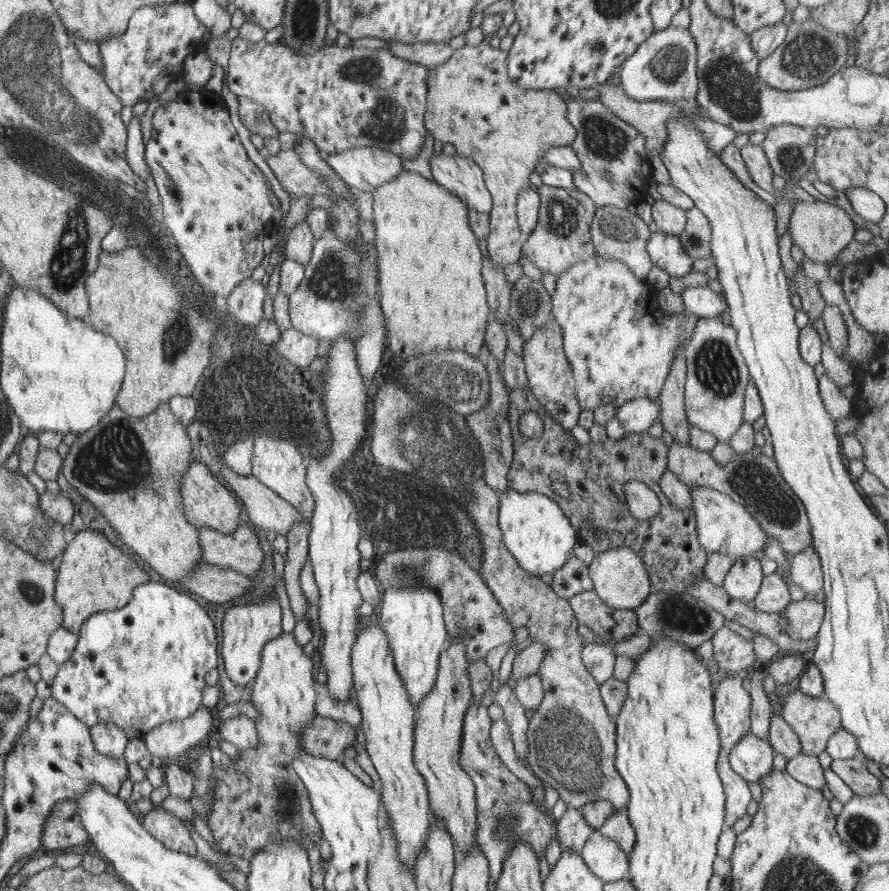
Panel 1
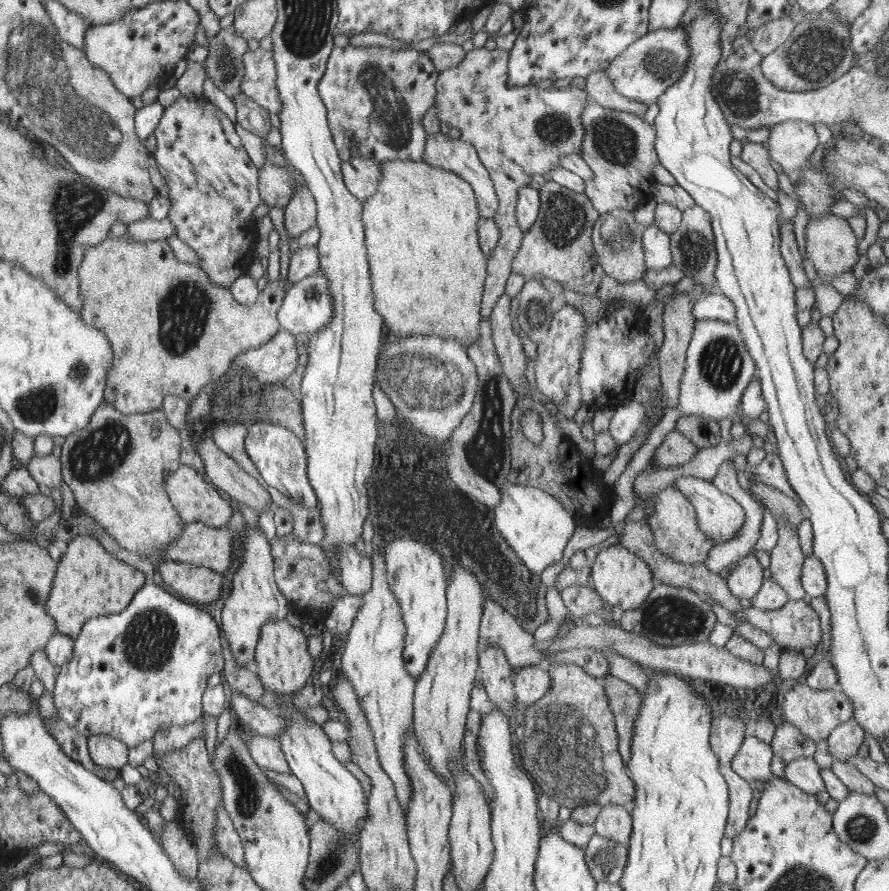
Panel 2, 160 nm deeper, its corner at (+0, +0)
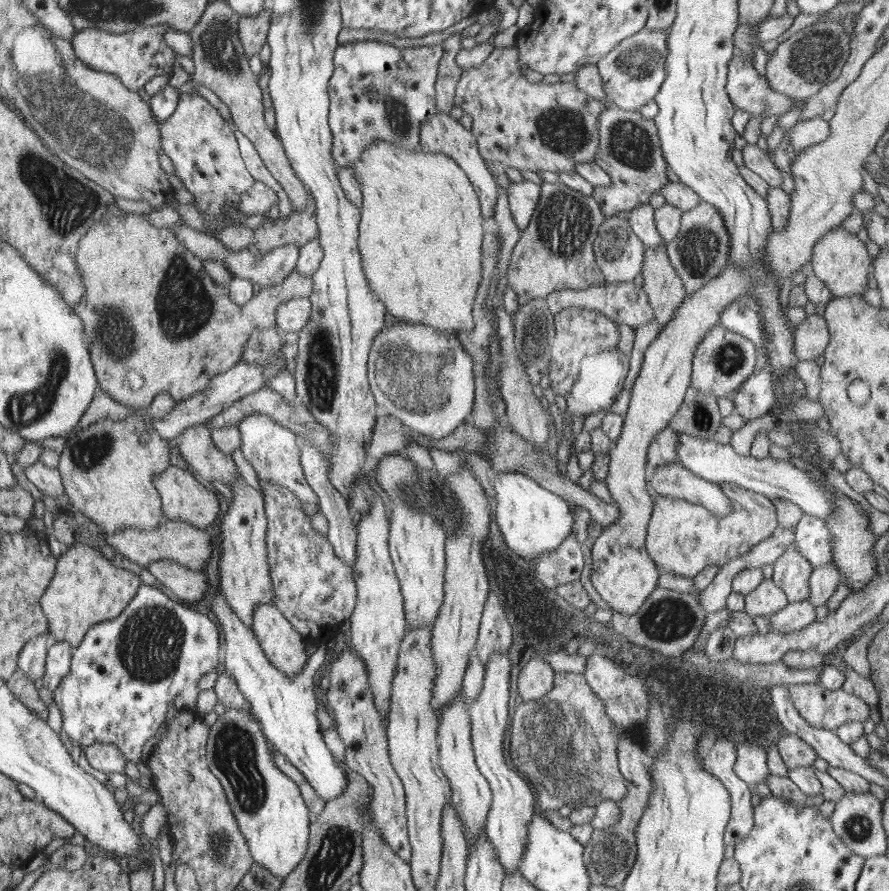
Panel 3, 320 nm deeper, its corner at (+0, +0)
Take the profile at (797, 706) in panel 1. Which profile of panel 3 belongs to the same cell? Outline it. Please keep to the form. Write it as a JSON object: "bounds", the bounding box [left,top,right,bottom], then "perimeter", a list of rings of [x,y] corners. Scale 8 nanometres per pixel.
{"bounds":[788,682,869,730],"perimeter":[[[817,682],[789,685],[788,695],[795,710],[813,728],[835,730],[847,721],[862,723],[869,707],[843,689],[827,690]]]}

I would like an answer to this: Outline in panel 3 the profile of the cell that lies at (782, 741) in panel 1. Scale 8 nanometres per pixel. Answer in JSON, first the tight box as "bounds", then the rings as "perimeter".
{"bounds":[776,733,817,770],"perimeter":[[[785,733],[776,744],[778,755],[787,770],[796,767],[812,767],[817,757],[815,751],[794,734]]]}

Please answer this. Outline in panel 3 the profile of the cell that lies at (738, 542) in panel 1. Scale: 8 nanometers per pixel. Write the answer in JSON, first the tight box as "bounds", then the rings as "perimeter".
{"bounds":[647,462,731,518],"perimeter":[[[679,462],[656,466],[648,471],[647,483],[653,489],[653,495],[703,506],[715,518],[731,514],[731,502],[723,495],[721,488],[695,476]]]}

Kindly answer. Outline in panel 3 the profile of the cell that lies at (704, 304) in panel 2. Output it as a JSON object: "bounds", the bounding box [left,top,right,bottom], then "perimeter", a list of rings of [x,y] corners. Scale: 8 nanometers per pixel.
{"bounds":[719,295,768,370],"perimeter":[[[743,295],[737,297],[729,306],[725,307],[719,313],[719,326],[750,340],[753,343],[756,356],[756,370],[768,369],[768,362],[766,357],[766,338],[762,331],[762,318],[760,317],[760,306],[751,295]]]}

